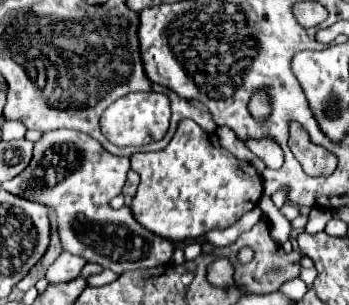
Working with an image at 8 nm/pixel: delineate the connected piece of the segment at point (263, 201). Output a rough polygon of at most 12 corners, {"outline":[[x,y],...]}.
{"outline":[[261,196],[257,206],[271,222],[271,236],[285,244],[291,234],[289,220],[279,212],[269,196]]}

